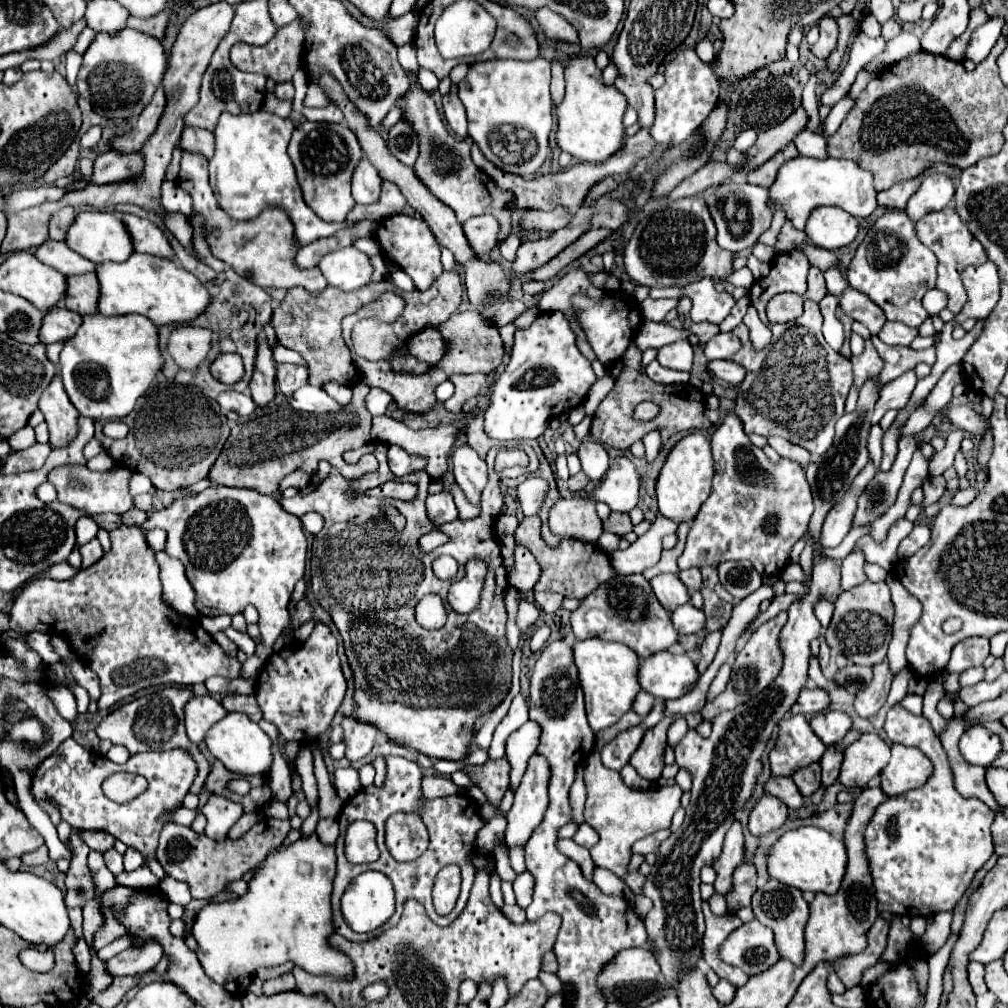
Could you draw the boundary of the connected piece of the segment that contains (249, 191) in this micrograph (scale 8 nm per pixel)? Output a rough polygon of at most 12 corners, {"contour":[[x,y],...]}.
{"contour":[[223,111],[209,182],[231,219],[283,209],[305,247],[356,222],[305,205],[295,125]]}

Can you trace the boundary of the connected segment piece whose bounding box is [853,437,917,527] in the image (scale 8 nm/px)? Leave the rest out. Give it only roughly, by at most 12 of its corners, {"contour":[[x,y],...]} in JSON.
{"contour":[[915,437],[899,439],[893,467],[859,497],[853,527],[871,525],[895,503]]}

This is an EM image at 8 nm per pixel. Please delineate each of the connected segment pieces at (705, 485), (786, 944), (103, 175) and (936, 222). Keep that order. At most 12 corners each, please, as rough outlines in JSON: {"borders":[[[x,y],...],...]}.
{"borders":[[[701,433],[669,451],[655,483],[659,513],[691,521],[711,493]],[[769,879],[751,909],[773,929],[779,955],[805,959],[809,905],[795,887]],[[113,151],[95,159],[83,183],[103,185],[135,177],[143,167],[139,153]],[[953,207],[915,223],[937,255],[937,289],[959,313],[967,299],[959,275],[987,261],[983,245]]]}

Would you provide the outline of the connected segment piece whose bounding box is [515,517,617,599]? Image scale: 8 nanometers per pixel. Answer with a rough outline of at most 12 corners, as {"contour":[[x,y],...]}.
{"contour":[[525,517],[515,541],[541,565],[535,591],[583,599],[617,575],[593,543],[541,539],[539,517]]}

